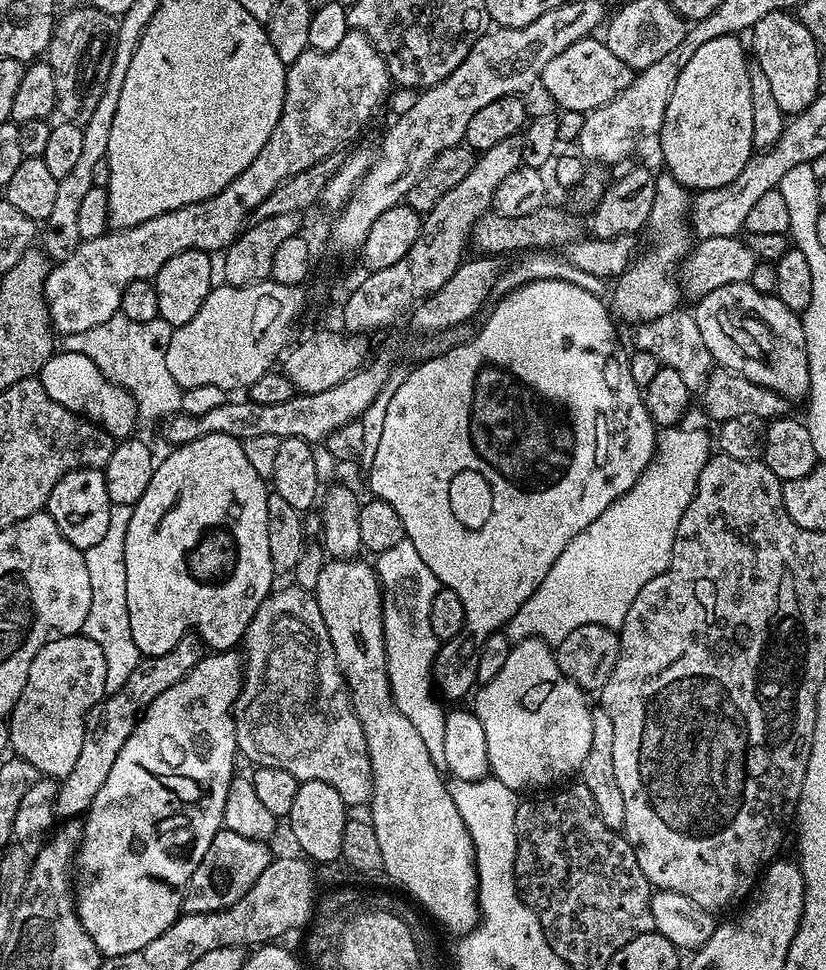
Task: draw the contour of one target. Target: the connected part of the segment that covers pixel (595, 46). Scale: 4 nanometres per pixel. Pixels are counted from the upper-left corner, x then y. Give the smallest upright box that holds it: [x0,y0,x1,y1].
[538,35,634,114]

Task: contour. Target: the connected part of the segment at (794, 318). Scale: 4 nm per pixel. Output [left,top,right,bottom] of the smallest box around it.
[694,283,810,402]

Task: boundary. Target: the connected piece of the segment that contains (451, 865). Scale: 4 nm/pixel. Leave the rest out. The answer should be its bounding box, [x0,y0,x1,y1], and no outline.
[344,656,479,930]

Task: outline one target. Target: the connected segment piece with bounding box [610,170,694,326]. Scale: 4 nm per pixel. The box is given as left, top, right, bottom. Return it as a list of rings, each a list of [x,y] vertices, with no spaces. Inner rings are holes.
[[[667,170],[661,171],[656,176],[656,193],[654,194],[654,206],[650,206],[650,218],[646,225],[646,232],[652,235],[653,248],[649,252],[641,251],[636,259],[621,276],[615,277],[616,289],[612,292],[610,308],[617,321],[625,320],[629,326],[635,326],[641,322],[648,322],[650,318],[662,318],[662,314],[670,314],[677,311],[682,301],[681,293],[674,283],[674,269],[684,263],[685,256],[694,247],[694,233],[686,223],[686,217],[690,212],[690,192],[682,187]]]

